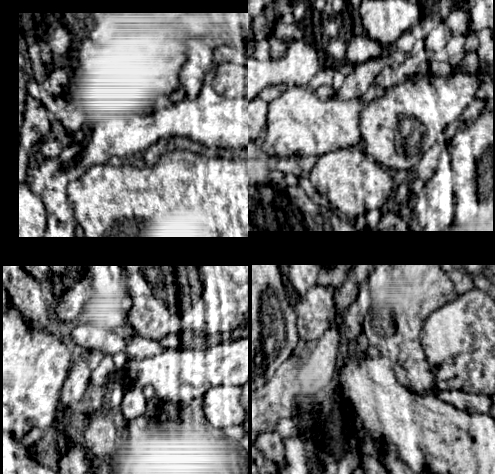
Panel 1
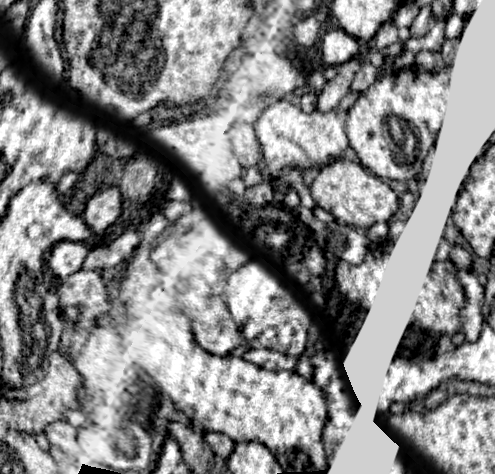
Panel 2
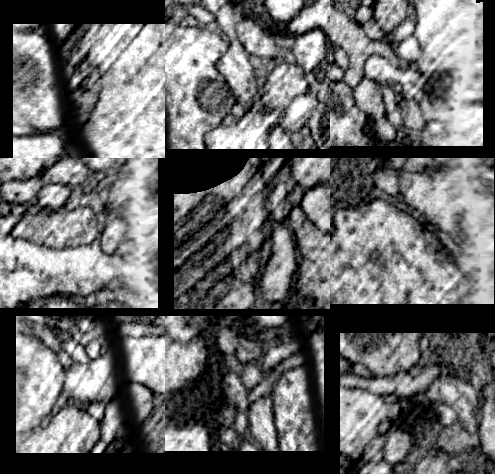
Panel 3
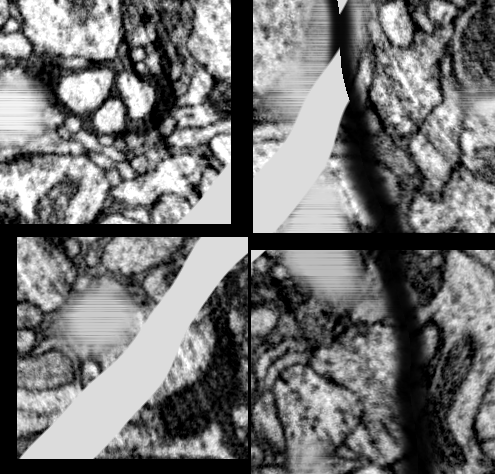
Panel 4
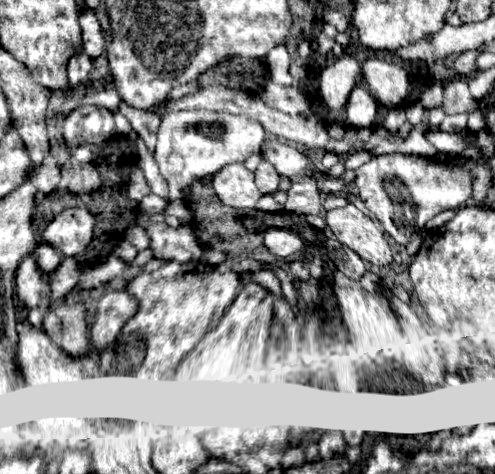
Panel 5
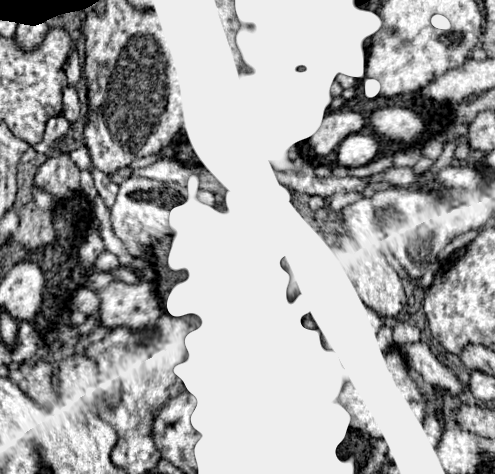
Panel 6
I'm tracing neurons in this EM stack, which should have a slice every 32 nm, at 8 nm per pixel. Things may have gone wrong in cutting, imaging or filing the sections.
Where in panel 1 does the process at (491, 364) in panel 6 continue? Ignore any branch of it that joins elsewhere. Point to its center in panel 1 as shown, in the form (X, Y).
(245, 22)

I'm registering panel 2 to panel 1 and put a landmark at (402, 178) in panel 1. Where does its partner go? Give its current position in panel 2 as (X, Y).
(406, 187)

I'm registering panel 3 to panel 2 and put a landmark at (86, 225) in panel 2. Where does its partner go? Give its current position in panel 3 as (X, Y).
(297, 16)

